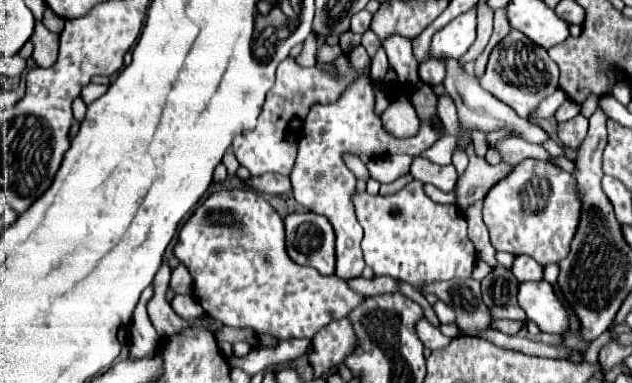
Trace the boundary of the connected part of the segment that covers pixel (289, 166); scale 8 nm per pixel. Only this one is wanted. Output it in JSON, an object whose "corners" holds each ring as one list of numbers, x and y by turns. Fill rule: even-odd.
{"corners":[[287,57,277,67,277,81,267,91,261,115,257,119,257,127,237,135,233,141,233,153,235,153,237,161,243,167,247,167,251,175,279,173,279,175,289,177,289,171,293,171,293,163,297,159,297,147,289,145,285,139,289,119,298,117,304,121,311,103,315,103,315,101,333,103,341,93,343,93,343,81,337,81,337,79,325,75,317,67,309,67,309,69,299,67,291,57]]}

